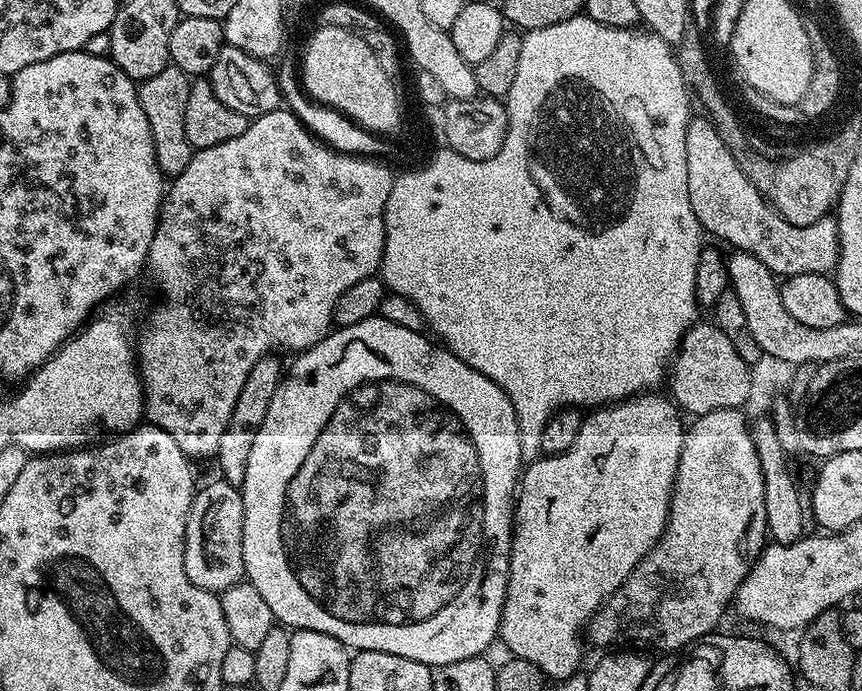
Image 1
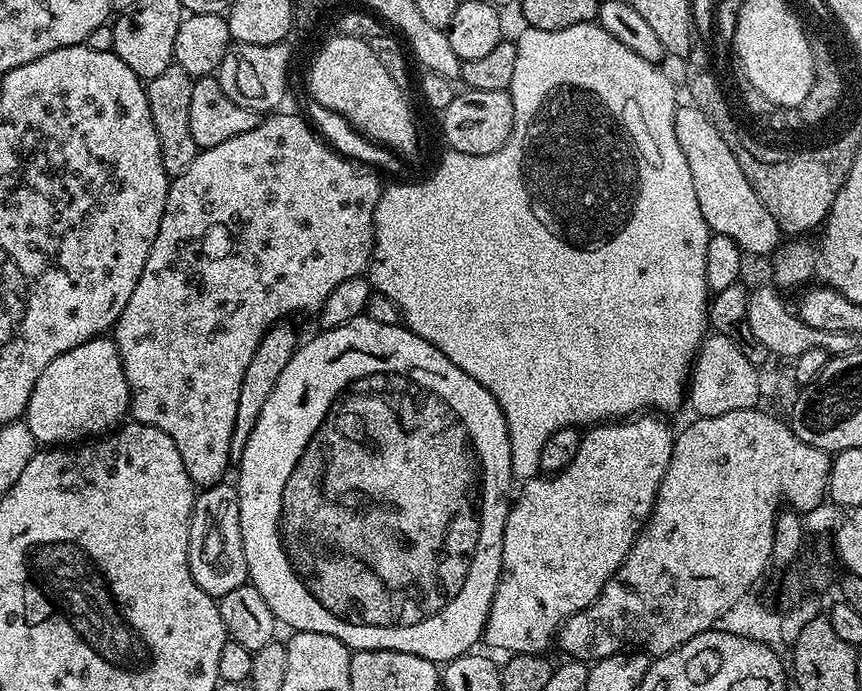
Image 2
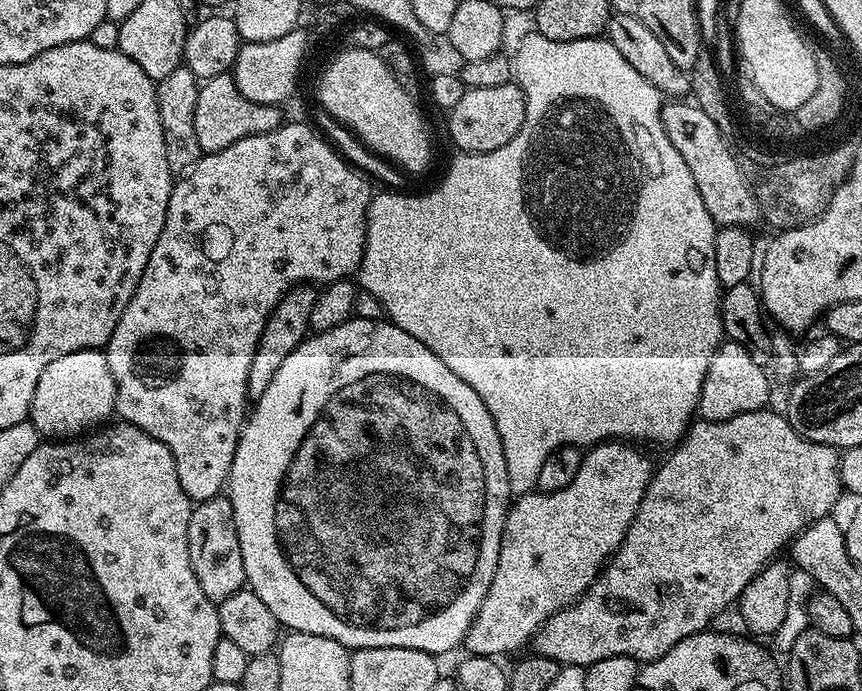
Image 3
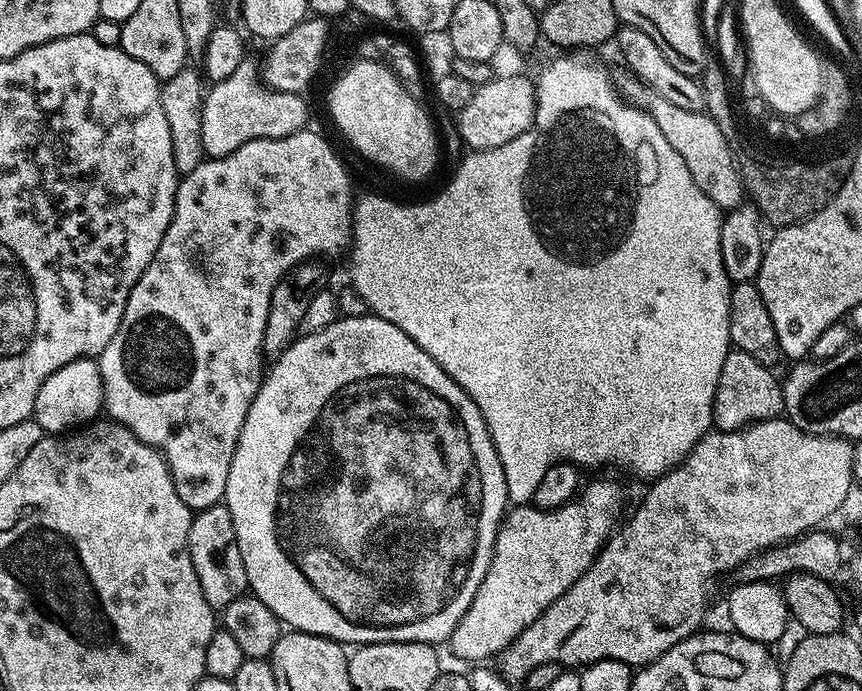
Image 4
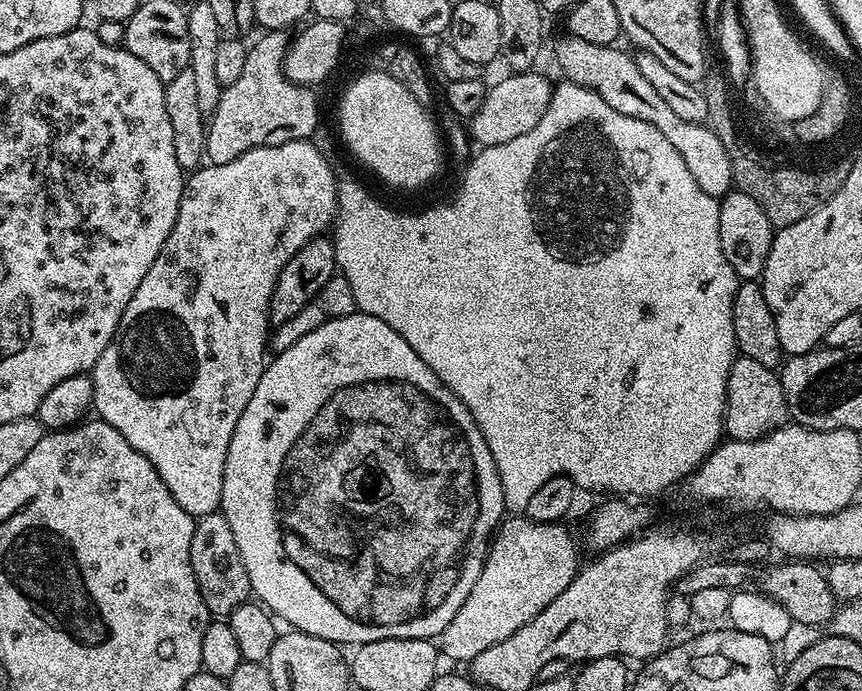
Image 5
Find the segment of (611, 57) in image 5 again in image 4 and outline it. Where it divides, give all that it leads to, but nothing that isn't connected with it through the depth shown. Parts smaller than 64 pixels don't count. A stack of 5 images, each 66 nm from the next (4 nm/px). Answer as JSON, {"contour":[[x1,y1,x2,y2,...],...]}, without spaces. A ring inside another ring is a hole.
{"contour":[[624,74,618,80,618,91,625,100,633,103,638,108,650,114,654,122,658,122,658,130,666,134,666,142,682,154,686,162,686,170,690,170,690,178,698,182,698,190,710,198,722,210,731,210,745,203,746,196,739,190,742,182,740,170,736,165,736,158,732,156,731,146,727,142,722,130,718,128,706,111,695,112,694,110,682,110,662,98,662,94,654,91,649,84,642,83,635,74]]}

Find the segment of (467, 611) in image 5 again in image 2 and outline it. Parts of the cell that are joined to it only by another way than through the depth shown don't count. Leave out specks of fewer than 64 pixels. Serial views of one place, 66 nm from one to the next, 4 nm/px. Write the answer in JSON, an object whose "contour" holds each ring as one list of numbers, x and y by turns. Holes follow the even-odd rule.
{"contour":[[637,414,631,418,625,418,619,422,601,422,595,426,589,427,587,431,583,433,578,450,574,454,574,458,570,463,568,463,568,465,565,466,565,468,563,468,563,470,560,472,553,472,551,474,537,475,535,478,529,479,527,483,525,483,528,485,526,485,525,488,521,490,520,497,518,497,517,500,515,497,514,503,511,505,511,507,509,507,508,517,506,518,506,526,504,527,504,533,502,534,502,566,500,567,500,581,494,590,494,598,490,602,490,614,486,618,486,626,484,627,484,634,482,637,483,643,485,645,488,643,490,647,497,648,498,651,504,652,503,654,515,654,517,652,521,652,522,654,547,653,549,651,547,648,550,647,551,644,553,647,554,641,557,639,562,625,564,625,565,622,567,622,567,620,569,620,569,618,571,618,574,614,578,614,578,610,586,610,586,606,590,606,594,602,594,598,598,598,598,594,606,586,606,582,610,582,610,578,622,566,622,562,626,558,626,554,630,554,632,544,636,541,637,534,640,532,642,525,647,522,648,517,652,514,652,507,656,501,656,495,658,494,658,486,662,482,664,471,666,470,666,466,672,457,672,442,674,439,674,432,671,432,671,430,668,429,668,424,664,420,667,419,661,418,656,414]]}

